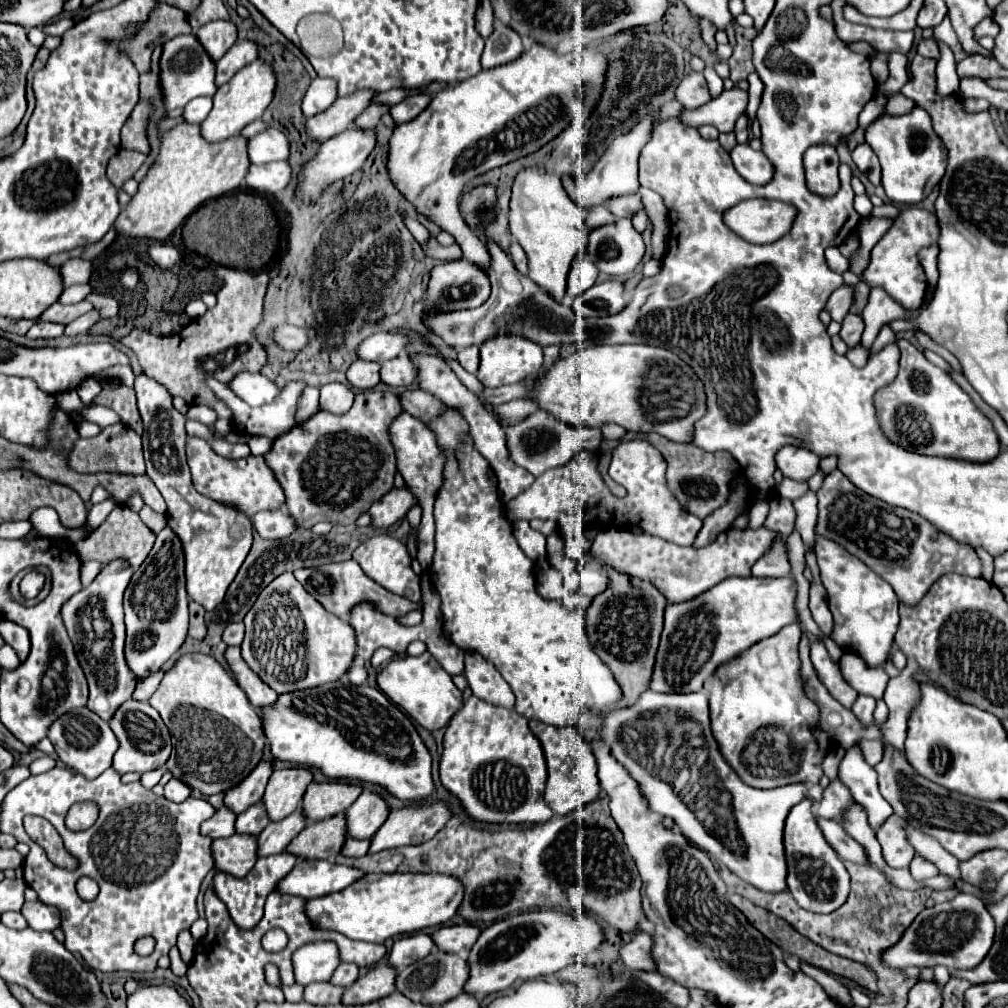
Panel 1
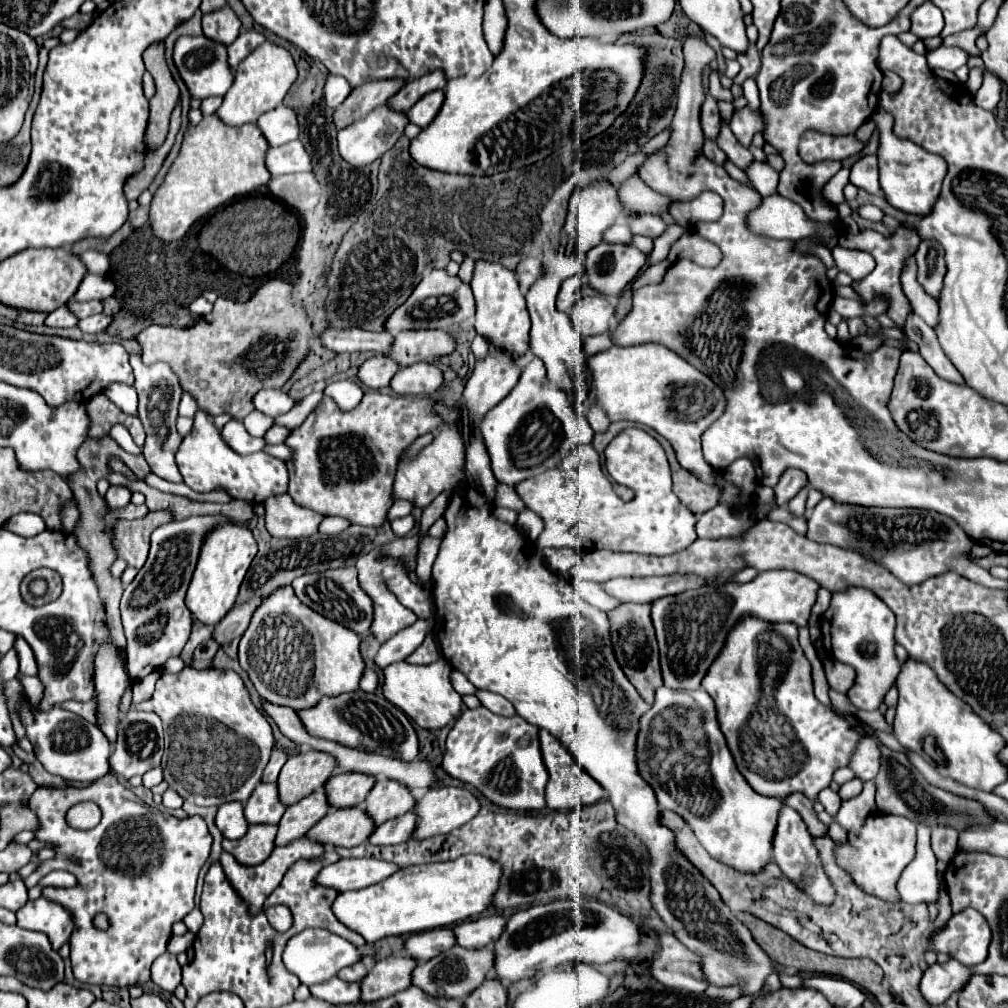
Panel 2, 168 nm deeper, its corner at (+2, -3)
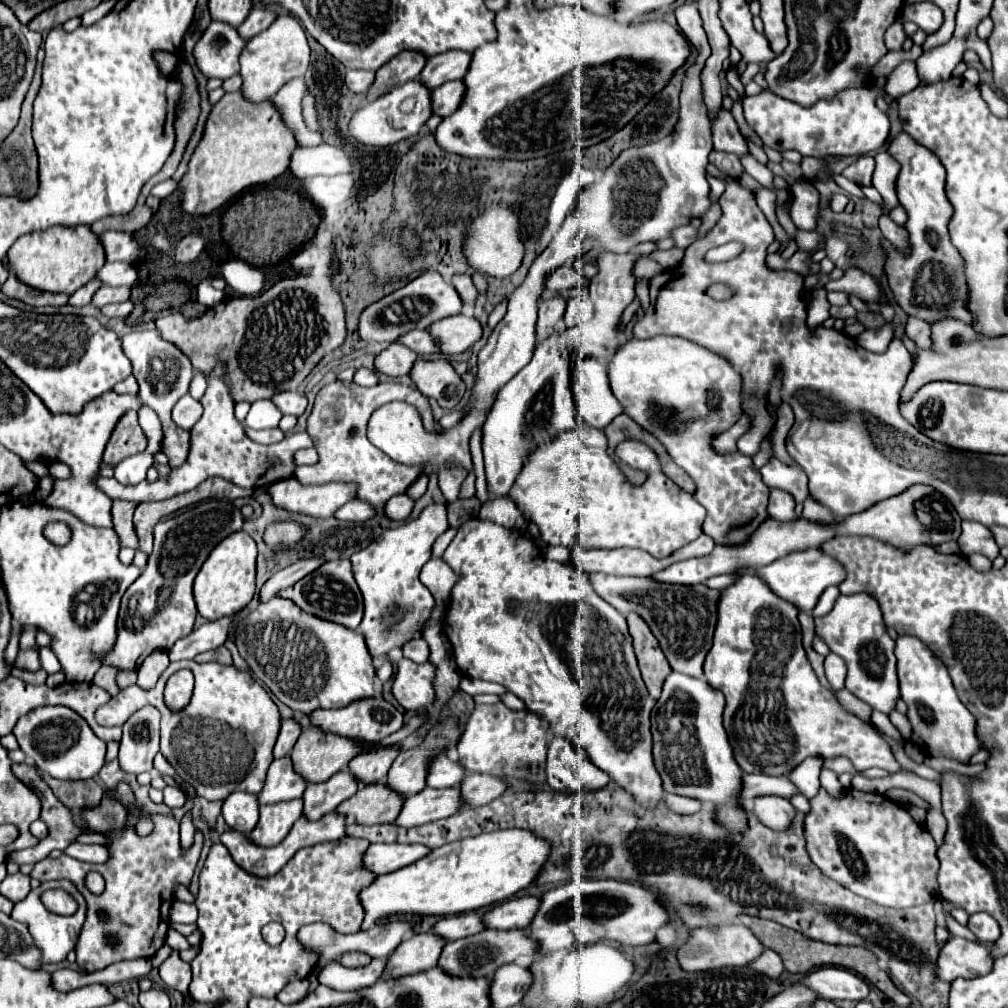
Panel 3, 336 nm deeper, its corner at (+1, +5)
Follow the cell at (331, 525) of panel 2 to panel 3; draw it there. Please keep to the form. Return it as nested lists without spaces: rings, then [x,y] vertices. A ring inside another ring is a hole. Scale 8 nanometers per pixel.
[[[358,498],[346,502],[342,508],[336,510],[334,514],[338,520],[350,520],[350,522],[364,522],[368,518],[372,518],[372,508],[366,502],[360,502]]]

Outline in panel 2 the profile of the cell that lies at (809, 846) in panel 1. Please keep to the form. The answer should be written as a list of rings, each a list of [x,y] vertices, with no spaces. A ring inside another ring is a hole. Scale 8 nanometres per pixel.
[[[783,806],[779,810],[777,828],[775,828],[775,834],[773,834],[773,858],[779,864],[779,868],[783,870],[783,874],[791,882],[795,882],[801,890],[805,890],[815,902],[819,902],[819,904],[831,904],[831,900],[835,896],[833,884],[829,882],[829,878],[825,876],[825,872],[821,868],[821,860],[819,860],[817,850],[815,850],[815,846],[811,842],[811,834],[809,834],[805,822],[789,806]]]

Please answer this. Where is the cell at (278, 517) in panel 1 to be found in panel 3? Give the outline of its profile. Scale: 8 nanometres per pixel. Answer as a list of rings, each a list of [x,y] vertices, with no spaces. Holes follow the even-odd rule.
[[[294,478],[284,480],[284,482],[274,482],[268,492],[272,496],[274,506],[288,510],[292,514],[306,514],[312,518],[330,518],[342,504],[346,504],[348,500],[354,498],[352,490],[356,486],[344,486],[342,482],[330,482],[330,484],[322,484],[322,486],[300,486],[300,482],[296,482]]]

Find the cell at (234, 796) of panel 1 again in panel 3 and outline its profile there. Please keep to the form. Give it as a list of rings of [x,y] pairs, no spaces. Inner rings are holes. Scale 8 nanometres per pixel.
[[[284,720],[282,722],[282,728],[280,728],[280,736],[278,736],[278,742],[274,746],[274,758],[284,758],[286,754],[290,754],[290,750],[294,748],[298,736],[300,736],[302,728],[298,722],[294,720]]]

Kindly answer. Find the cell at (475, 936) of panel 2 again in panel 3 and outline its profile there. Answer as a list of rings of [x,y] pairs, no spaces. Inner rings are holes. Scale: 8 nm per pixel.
[[[534,896],[506,900],[482,916],[484,928],[490,928],[490,930],[522,930],[528,926],[532,914],[536,914],[536,904],[540,904],[540,900]]]

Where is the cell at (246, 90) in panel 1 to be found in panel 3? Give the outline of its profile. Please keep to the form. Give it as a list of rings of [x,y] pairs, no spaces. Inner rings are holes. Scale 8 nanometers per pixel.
[[[294,16],[276,18],[270,28],[248,40],[246,48],[240,54],[240,76],[242,76],[242,96],[248,102],[272,100],[274,94],[290,80],[304,76],[310,62],[310,46],[306,32]]]

